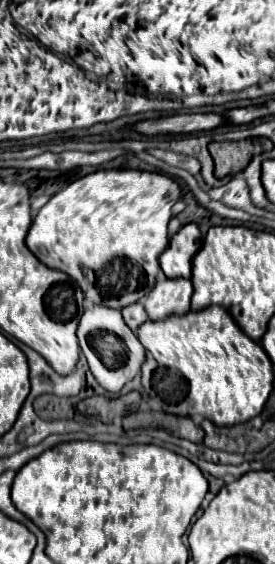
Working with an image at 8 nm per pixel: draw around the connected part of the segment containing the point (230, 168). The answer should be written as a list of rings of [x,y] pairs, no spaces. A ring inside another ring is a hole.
[[[239,140],[239,142],[209,142],[209,154],[215,162],[215,176],[225,178],[241,172],[253,154],[259,152],[253,140]]]

